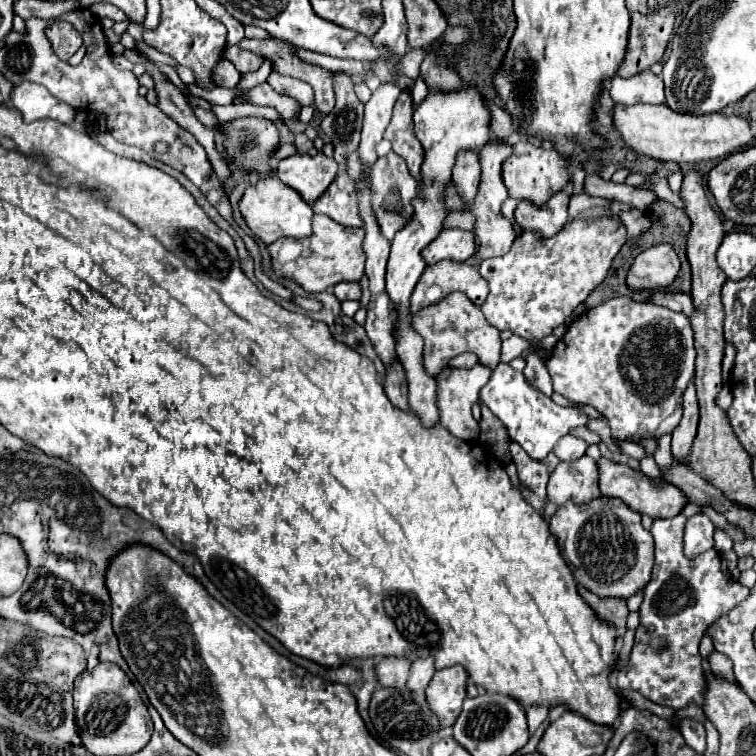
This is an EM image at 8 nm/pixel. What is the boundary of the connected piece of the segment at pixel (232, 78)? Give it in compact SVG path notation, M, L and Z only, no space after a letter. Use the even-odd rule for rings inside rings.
M221 60L221 62L215 66L215 76L213 76L213 80L217 80L219 86L231 88L231 86L235 86L235 84L239 82L239 76L241 76L241 74L239 74L237 68L233 66L233 62Z

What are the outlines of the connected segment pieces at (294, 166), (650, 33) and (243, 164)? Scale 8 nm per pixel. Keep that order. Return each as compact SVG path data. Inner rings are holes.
M293 154L279 162L275 174L283 184L297 190L307 204L313 204L333 182L337 168L335 160L325 154Z
M659 8L655 12L649 12L647 16L633 12L627 56L617 74L631 78L659 62L673 32L673 24L675 14L671 8Z
M237 118L223 126L223 144L227 156L247 172L269 172L269 156L279 144L277 128L263 118Z

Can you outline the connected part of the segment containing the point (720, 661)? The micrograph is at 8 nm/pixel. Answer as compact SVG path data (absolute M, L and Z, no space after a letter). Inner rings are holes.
M713 650L709 654L709 666L711 666L711 670L717 670L717 676L725 676L727 680L733 680L735 682L733 670L731 670L731 664L729 664L729 658L725 654Z

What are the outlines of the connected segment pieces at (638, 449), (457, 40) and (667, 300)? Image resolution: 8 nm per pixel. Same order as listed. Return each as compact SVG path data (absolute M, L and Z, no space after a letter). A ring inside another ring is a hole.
M621 441L619 446L624 454L636 458L638 460L648 455L645 449L641 445L636 444L635 442Z
M461 26L447 28L447 32L441 38L441 42L447 42L447 44L461 44L465 40L469 40L469 32L467 32L467 28L461 28Z
M655 290L649 296L651 304L663 304L665 308L673 310L673 312L681 312L685 316L691 316L693 312L693 302L691 296L685 292L663 292L663 290Z

